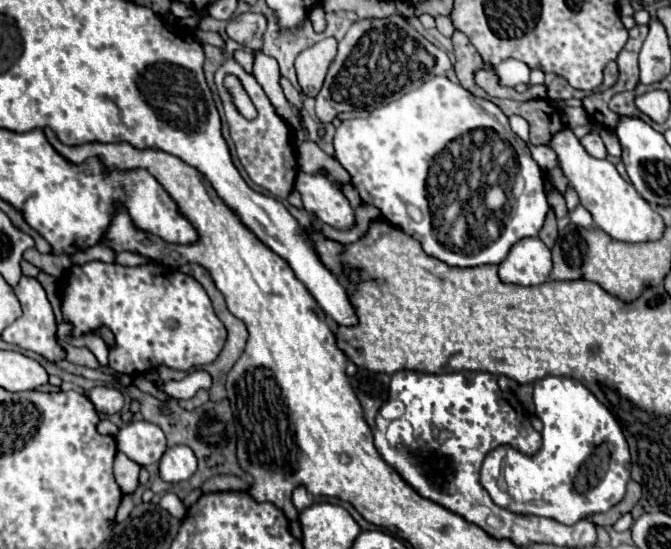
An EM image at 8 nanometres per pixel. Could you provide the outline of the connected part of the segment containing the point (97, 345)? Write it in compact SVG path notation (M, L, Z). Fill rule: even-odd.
M84 335L84 337L80 337L80 341L84 343L84 347L88 347L94 355L96 355L96 359L98 359L98 363L102 365L102 367L108 367L108 347L102 343L102 339L100 337L90 337L90 335Z

